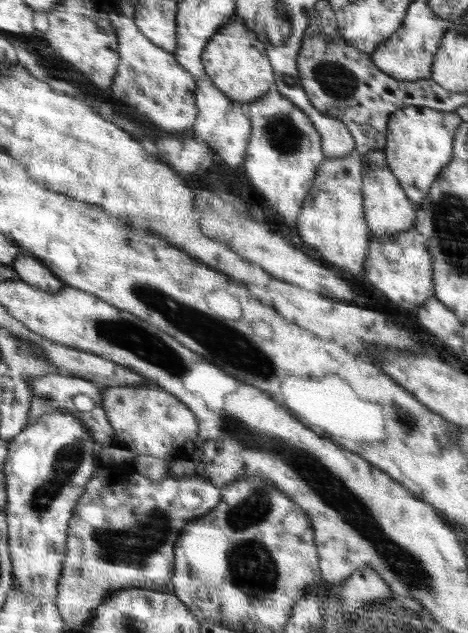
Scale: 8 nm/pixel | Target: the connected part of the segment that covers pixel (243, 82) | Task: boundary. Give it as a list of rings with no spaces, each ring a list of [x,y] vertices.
[[[233,16],[215,36],[216,40],[212,39],[212,44],[208,44],[208,52],[204,52],[204,65],[208,64],[207,75],[220,91],[224,91],[230,99],[248,105],[275,89],[272,65],[257,32],[248,28],[240,17]]]

